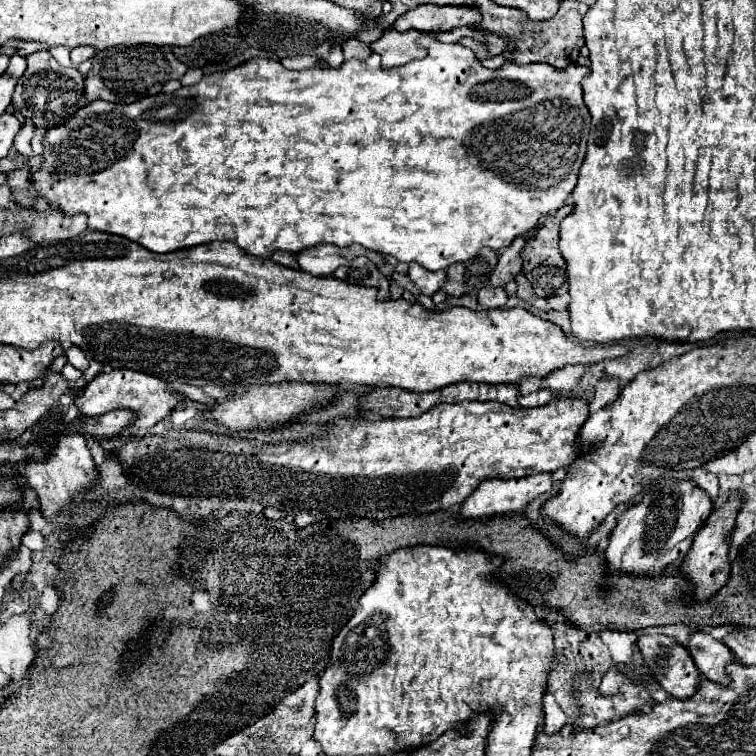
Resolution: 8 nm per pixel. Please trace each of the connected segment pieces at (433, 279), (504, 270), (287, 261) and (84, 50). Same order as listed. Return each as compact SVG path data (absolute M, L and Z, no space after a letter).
M409 263L409 277L423 295L433 295L445 283L445 271L427 271L419 263Z
M535 229L527 235L521 235L515 239L515 243L511 243L511 247L507 247L501 257L499 263L491 275L491 287L505 287L509 281L515 279L517 273L521 273L521 249L525 247L525 241L535 233Z
M277 251L275 255L271 255L271 259L273 259L275 263L279 263L279 265L285 265L285 267L291 267L291 269L299 269L299 265L297 265L297 261L295 261L295 257L293 257L291 253Z
M75 47L75 49L71 51L71 61L73 61L73 65L79 65L81 61L89 59L93 53L95 53L93 47Z

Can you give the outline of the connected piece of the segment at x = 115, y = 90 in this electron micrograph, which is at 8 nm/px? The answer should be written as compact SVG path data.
M133 45L97 51L91 71L85 77L85 97L87 101L111 101L111 103L135 103L149 95L163 91L169 79L181 79L187 67L173 55L171 47L157 45Z

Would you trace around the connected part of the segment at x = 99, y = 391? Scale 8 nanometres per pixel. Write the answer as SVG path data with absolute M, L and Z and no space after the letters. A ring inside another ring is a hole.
M113 369L111 373L99 373L85 389L81 395L75 397L75 405L83 415L103 415L113 409L135 409L139 413L137 421L133 427L123 431L123 435L137 435L139 429L151 429L157 425L161 419L165 419L185 397L177 391L169 391L167 383L159 377L131 371L131 369Z

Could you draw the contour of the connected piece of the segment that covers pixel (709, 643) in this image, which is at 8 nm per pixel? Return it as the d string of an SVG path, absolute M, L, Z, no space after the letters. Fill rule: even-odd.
M695 631L689 637L689 653L697 665L697 669L713 683L731 683L731 677L727 675L727 665L735 661L735 655L731 649L723 643L713 639L709 633Z

